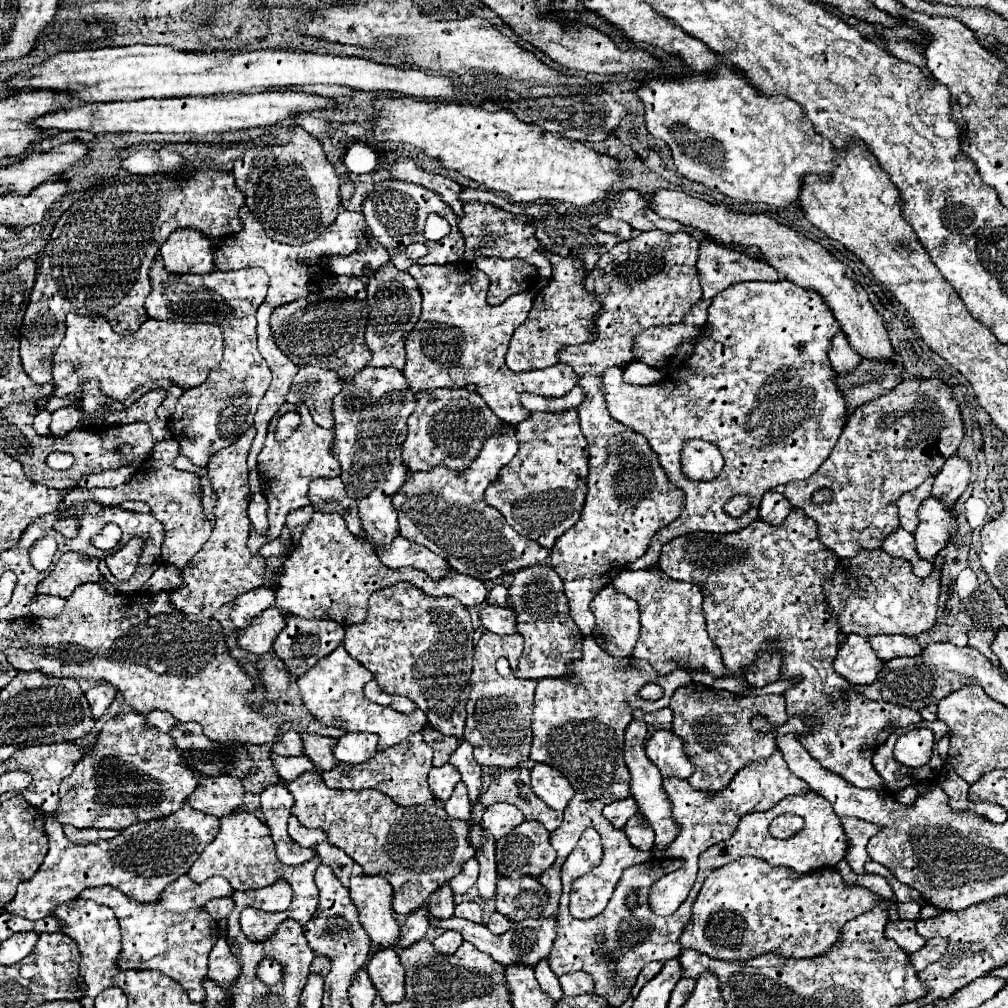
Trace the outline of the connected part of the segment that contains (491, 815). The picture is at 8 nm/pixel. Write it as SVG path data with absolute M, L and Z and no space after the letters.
M494 804L486 808L482 816L482 828L490 832L494 840L500 836L506 836L516 824L522 824L522 822L524 822L524 814L512 804Z

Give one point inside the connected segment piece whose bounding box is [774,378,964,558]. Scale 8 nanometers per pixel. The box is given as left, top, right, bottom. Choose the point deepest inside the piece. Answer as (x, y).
(890, 446)

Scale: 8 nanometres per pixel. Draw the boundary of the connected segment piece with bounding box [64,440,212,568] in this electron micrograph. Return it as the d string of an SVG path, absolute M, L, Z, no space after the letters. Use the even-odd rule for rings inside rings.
M176 440L158 442L152 450L152 456L136 468L134 476L126 484L116 486L116 488L92 488L92 490L74 488L72 492L68 492L64 496L64 506L70 508L74 504L82 504L82 502L88 502L88 500L96 500L104 506L118 506L126 500L146 502L150 506L152 514L156 516L156 520L160 520L164 524L164 530L166 530L162 560L166 564L174 564L178 568L184 568L188 564L188 560L204 546L212 528L210 528L210 522L206 522L204 516L202 516L198 476L192 474L192 472L176 470L172 466L178 452L180 452L180 446L176 444Z

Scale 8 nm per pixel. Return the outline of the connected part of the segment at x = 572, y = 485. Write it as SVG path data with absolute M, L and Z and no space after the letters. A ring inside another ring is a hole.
M534 412L516 426L516 436L520 442L518 454L498 472L484 500L496 508L520 536L552 548L556 538L578 522L586 498L588 446L578 426L578 412Z

